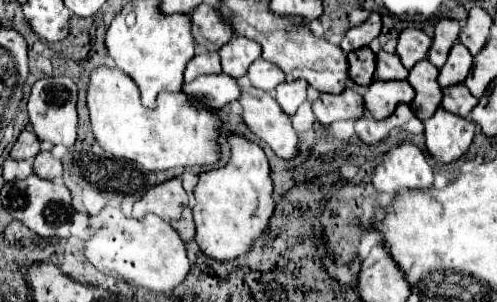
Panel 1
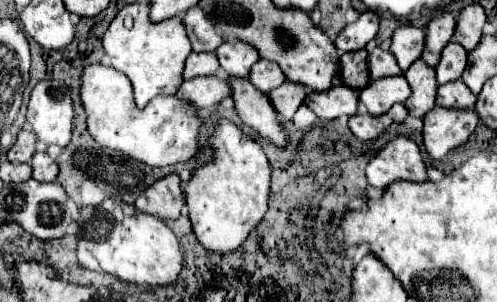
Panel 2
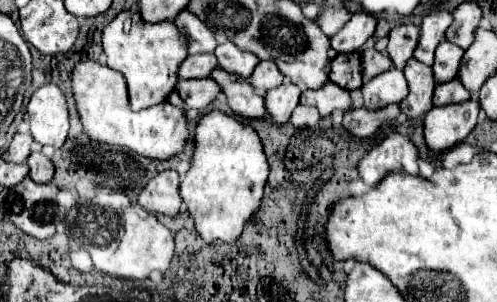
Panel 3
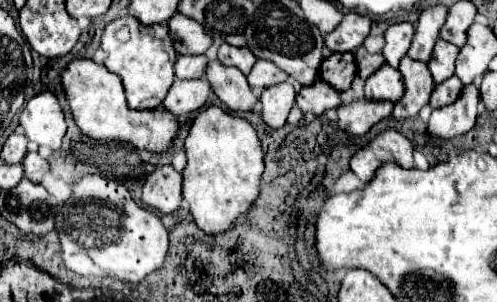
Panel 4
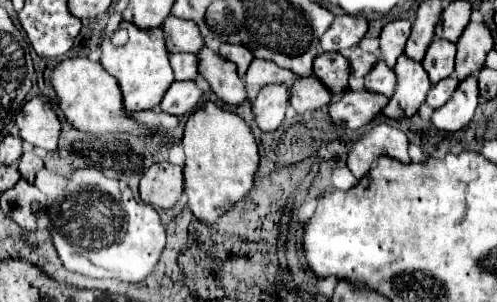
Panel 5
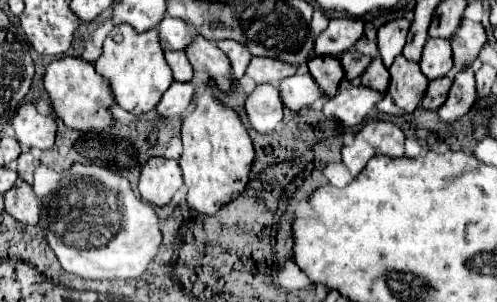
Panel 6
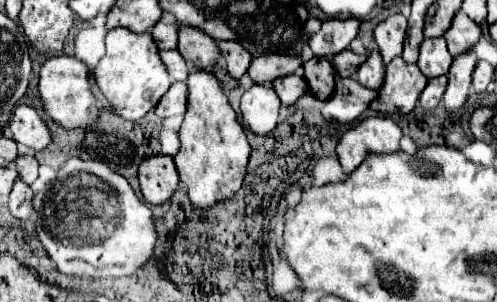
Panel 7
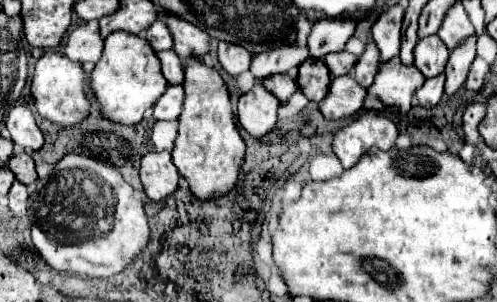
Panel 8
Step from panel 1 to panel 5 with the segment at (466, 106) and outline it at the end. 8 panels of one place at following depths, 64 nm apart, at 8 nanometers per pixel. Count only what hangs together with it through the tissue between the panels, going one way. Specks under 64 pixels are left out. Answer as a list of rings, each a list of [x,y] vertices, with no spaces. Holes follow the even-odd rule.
[[[444,78],[444,80],[440,80],[436,86],[432,86],[432,90],[428,92],[428,98],[426,98],[426,104],[430,106],[430,108],[440,108],[442,104],[446,104],[450,98],[452,98],[452,94],[454,94],[454,90],[458,88],[458,84],[460,84],[460,80],[458,78]]]

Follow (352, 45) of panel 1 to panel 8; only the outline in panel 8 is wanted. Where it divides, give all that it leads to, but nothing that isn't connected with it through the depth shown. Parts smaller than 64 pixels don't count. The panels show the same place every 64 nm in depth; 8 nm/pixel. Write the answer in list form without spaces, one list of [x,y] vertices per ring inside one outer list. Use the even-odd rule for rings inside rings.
[[[336,18],[336,20],[318,20],[308,36],[308,48],[312,58],[324,58],[330,52],[344,50],[346,42],[354,36],[356,20]]]

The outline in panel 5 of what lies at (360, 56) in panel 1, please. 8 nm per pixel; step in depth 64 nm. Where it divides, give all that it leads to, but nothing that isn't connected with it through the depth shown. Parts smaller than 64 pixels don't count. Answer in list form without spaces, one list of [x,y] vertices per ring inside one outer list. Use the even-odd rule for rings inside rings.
[[[336,52],[320,54],[314,64],[314,76],[320,78],[320,82],[326,84],[328,90],[332,90],[332,94],[344,92],[348,86],[348,78],[350,78],[348,58]]]

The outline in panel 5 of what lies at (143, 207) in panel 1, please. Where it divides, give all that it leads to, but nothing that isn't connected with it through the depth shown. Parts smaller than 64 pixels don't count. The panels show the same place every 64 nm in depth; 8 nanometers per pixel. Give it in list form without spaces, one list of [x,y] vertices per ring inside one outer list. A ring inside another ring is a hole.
[[[160,162],[154,164],[140,180],[140,198],[156,208],[172,208],[182,194],[182,168]]]

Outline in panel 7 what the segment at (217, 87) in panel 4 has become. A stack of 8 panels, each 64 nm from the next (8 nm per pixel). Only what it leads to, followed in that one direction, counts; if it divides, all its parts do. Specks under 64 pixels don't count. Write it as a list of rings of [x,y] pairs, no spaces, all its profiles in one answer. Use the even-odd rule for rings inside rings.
[[[180,28],[178,50],[194,70],[210,70],[220,62],[218,44],[204,32],[196,32],[196,28]]]

